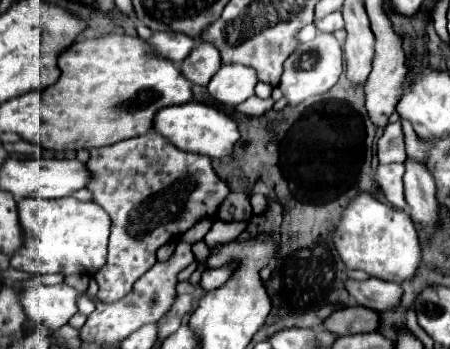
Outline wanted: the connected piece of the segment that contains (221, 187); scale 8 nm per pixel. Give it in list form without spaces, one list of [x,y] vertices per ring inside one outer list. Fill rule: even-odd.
[[[155,130],[111,146],[93,148],[87,166],[93,170],[93,182],[89,184],[93,200],[113,222],[107,262],[95,274],[101,302],[117,302],[129,294],[133,282],[157,262],[155,252],[187,232],[197,218],[215,214],[229,194],[229,186],[215,174],[211,158],[179,150]]]

